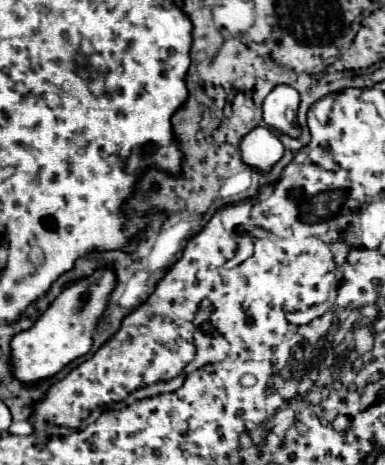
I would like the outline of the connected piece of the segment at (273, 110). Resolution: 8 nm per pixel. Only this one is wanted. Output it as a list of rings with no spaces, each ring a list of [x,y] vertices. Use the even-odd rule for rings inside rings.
[[[276,86],[264,100],[264,122],[278,134],[298,138],[302,132],[296,122],[298,106],[300,94],[292,86]]]

